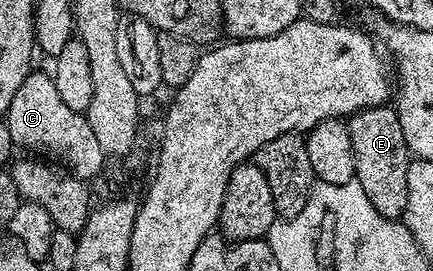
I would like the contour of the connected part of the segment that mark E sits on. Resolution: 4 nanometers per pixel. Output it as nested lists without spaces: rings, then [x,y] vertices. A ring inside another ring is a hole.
[[[393,105],[370,106],[349,115],[348,125],[352,136],[352,150],[356,160],[354,177],[364,188],[372,208],[380,216],[398,220],[406,213],[410,199],[410,163],[412,155],[404,140],[404,128],[400,128],[397,109]]]

